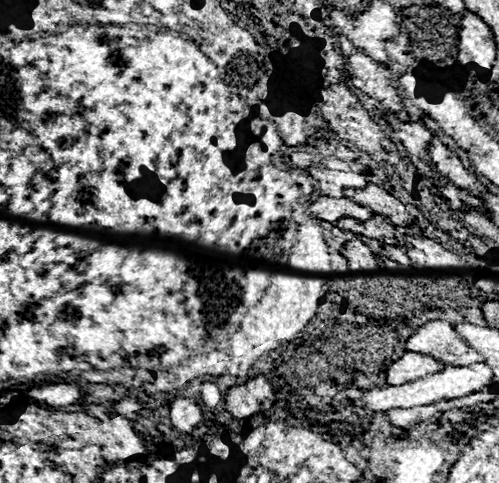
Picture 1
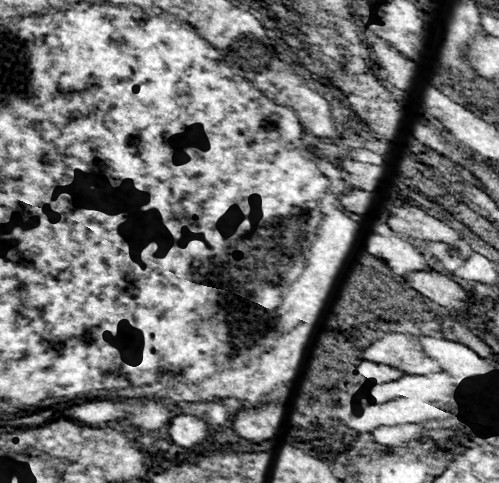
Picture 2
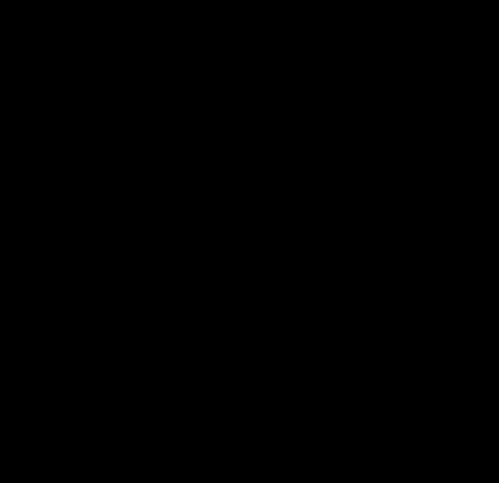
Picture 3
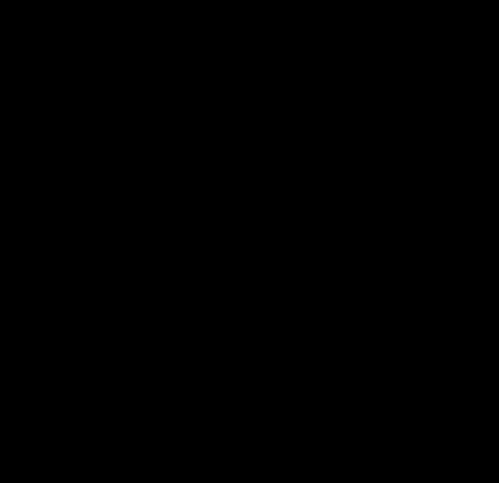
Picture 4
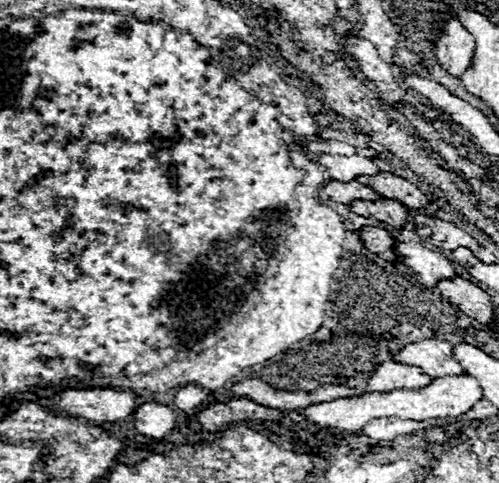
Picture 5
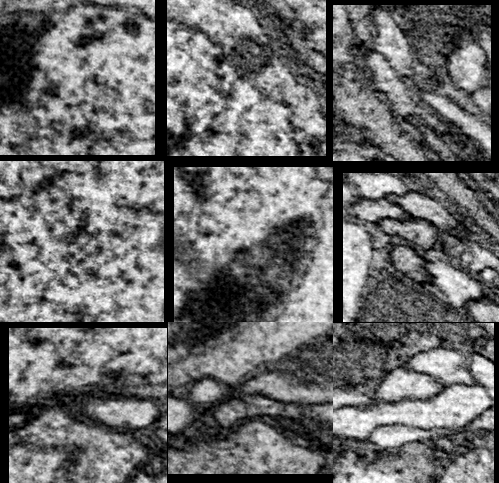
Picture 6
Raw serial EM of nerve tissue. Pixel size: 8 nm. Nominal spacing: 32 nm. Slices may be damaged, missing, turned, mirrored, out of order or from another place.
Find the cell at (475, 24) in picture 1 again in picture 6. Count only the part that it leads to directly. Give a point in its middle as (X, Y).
(467, 67)

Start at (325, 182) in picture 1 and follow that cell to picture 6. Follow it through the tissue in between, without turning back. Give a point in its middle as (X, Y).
(372, 187)

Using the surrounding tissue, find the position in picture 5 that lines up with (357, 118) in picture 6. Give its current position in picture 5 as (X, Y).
(347, 107)

